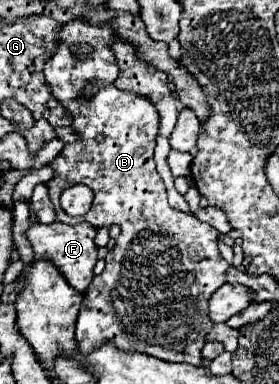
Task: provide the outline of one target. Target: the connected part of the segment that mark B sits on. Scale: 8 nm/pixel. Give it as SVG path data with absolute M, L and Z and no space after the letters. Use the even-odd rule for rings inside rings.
M76 17L76 19L72 19L72 21L64 23L64 25L60 27L58 35L60 35L60 41L56 43L56 53L54 53L50 59L46 59L46 63L44 63L44 77L46 77L46 83L48 83L48 87L50 87L50 93L62 103L62 107L66 109L66 113L74 117L74 119L72 119L72 127L74 127L74 133L78 135L78 139L72 141L72 143L66 143L66 145L64 145L64 151L60 151L60 155L58 155L56 159L52 159L52 165L46 165L46 167L52 167L52 169L56 171L56 175L48 181L48 193L50 193L50 199L52 199L52 203L54 203L58 221L68 223L68 225L74 225L74 217L70 217L70 215L66 215L66 213L62 211L62 207L60 207L60 203L58 203L58 197L60 197L60 193L62 193L66 187L72 187L72 183L84 183L84 185L88 185L88 187L94 191L94 201L92 201L90 211L88 211L82 219L88 221L88 223L92 224L95 228L118 225L118 227L122 229L120 235L118 235L118 239L116 239L116 245L108 251L104 271L92 279L88 291L84 293L84 301L82 301L82 307L80 307L80 313L78 313L78 321L76 321L78 353L90 353L90 351L94 351L96 347L100 347L102 341L110 339L112 343L116 343L116 347L120 347L120 349L124 349L124 351L132 351L132 349L134 349L134 351L140 351L140 353L146 353L146 355L152 355L152 357L156 357L156 359L170 361L170 363L202 365L202 361L204 361L204 357L202 357L202 347L204 347L204 343L206 343L208 331L210 331L212 325L214 325L212 319L210 319L210 315L208 315L208 299L210 299L210 295L212 295L220 285L226 283L226 269L228 269L228 263L222 259L222 255L220 255L220 251L218 251L218 243L216 243L216 233L218 233L218 231L216 231L214 227L210 227L208 223L198 221L194 215L182 213L182 211L172 209L172 207L168 205L166 187L164 187L164 181L162 181L162 177L158 175L156 163L154 163L154 143L156 143L156 135L158 135L158 123L160 123L158 119L160 119L160 115L158 115L156 107L152 107L152 101L150 101L148 97L142 97L142 95L136 95L136 93L128 93L128 91L120 91L120 89L116 89L116 87L112 85L114 79L118 77L118 63L116 63L116 59L114 59L112 41L120 37L120 35L116 33L116 29L112 27L112 23L94 25L94 23L88 23L88 19L84 19L84 17ZM74 43L88 43L88 45L92 45L92 47L94 47L94 55L88 57L88 59L84 59L84 61L72 59L70 45L74 45ZM88 81L100 85L100 87L98 87L98 93L94 95L92 101L80 103L76 97L78 97L80 89L84 87L84 83L88 83ZM98 133L104 133L104 135L106 135L106 139L104 139L102 143L96 143L96 135L98 135Z

